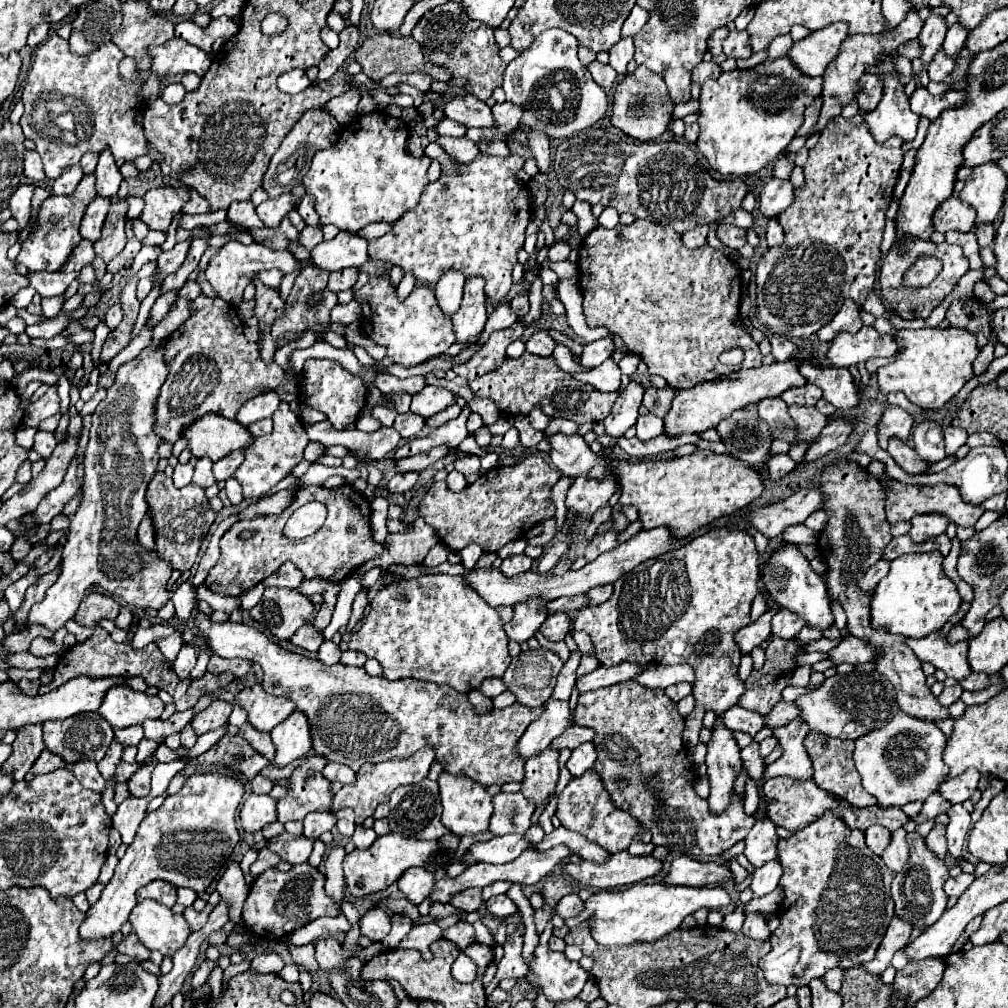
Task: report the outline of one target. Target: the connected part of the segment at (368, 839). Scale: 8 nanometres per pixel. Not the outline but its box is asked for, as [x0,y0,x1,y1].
[351,825,377,849]

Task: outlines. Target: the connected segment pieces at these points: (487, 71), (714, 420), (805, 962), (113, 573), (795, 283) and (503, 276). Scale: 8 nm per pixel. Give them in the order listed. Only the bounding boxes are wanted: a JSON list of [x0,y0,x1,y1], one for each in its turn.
[[413,3,505,101],[663,361,805,437],[759,811,895,987],[27,347,173,631],[757,115,903,337],[371,153,531,305]]

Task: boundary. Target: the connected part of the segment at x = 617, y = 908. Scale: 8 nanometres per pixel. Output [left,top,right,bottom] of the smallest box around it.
[564,885,731,945]

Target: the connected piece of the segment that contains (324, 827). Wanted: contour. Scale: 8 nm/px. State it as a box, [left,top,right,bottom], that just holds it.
[303,813,337,839]

